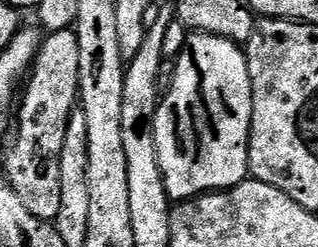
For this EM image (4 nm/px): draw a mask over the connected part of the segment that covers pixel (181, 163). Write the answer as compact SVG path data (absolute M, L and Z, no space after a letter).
M196 33L187 48L188 76L177 87L167 88L156 108L152 132L158 149L158 165L166 185L169 200L194 199L205 193L237 187L249 178L248 134L252 124L252 82L248 72L248 57L243 46L221 35Z

